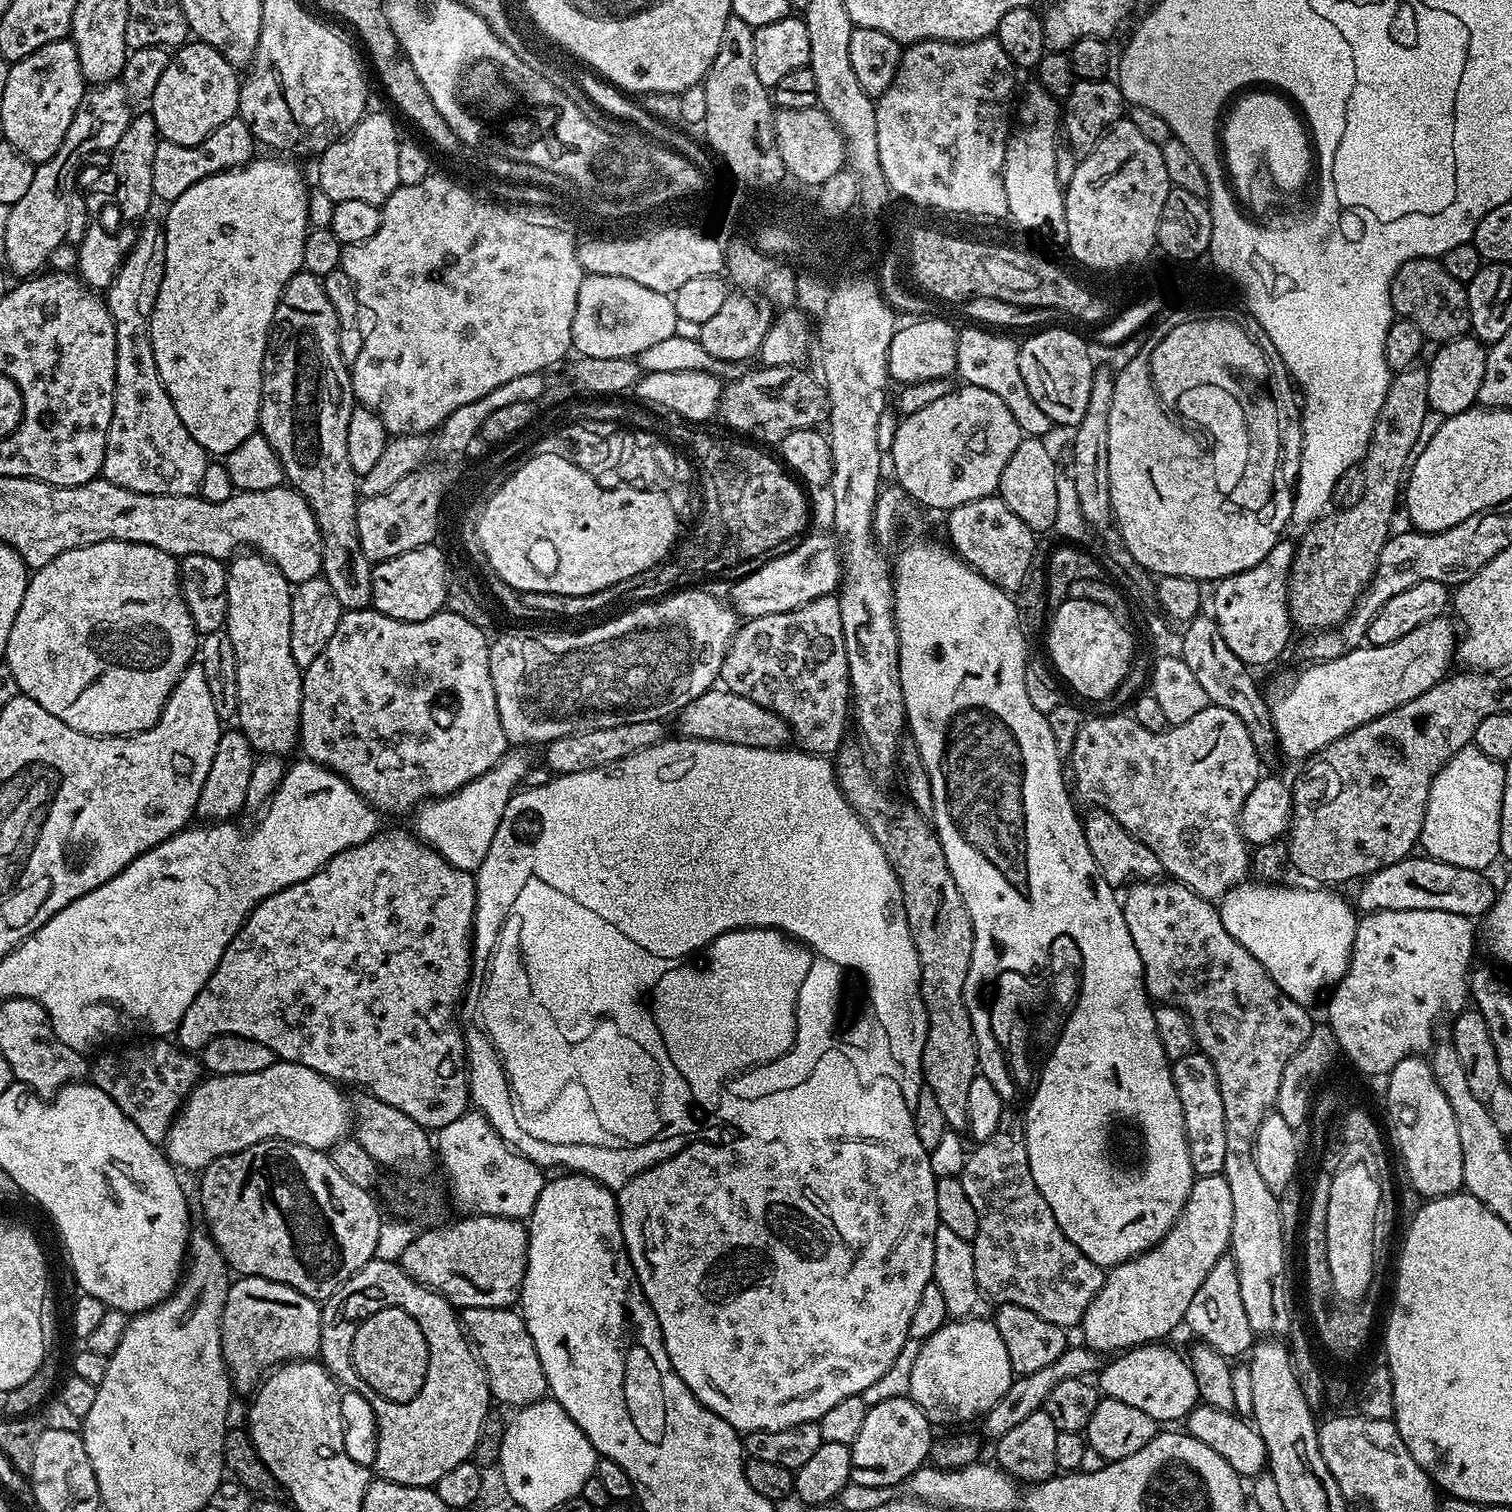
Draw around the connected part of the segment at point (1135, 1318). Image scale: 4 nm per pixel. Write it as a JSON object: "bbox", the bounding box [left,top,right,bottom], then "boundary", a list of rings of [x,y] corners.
{"bbox":[1082,1174,1234,1352],"boundary":[[[1217,1174],[1215,1176],[1200,1176],[1192,1185],[1192,1195],[1188,1197],[1188,1201],[1184,1203],[1184,1210],[1181,1212],[1179,1219],[1176,1220],[1175,1226],[1171,1228],[1160,1240],[1160,1243],[1156,1247],[1149,1249],[1143,1256],[1129,1261],[1124,1265],[1117,1265],[1107,1273],[1104,1285],[1098,1290],[1098,1294],[1092,1299],[1090,1306],[1082,1321],[1082,1329],[1084,1328],[1084,1340],[1083,1343],[1089,1348],[1094,1348],[1097,1351],[1110,1352],[1114,1348],[1116,1350],[1129,1350],[1137,1346],[1148,1346],[1153,1342],[1160,1342],[1163,1336],[1168,1336],[1176,1327],[1184,1324],[1184,1315],[1187,1312],[1187,1307],[1190,1306],[1190,1302],[1194,1299],[1194,1294],[1198,1292],[1199,1286],[1202,1282],[1205,1282],[1206,1276],[1210,1274],[1210,1270],[1214,1269],[1214,1266],[1220,1259],[1226,1256],[1232,1243],[1232,1215],[1234,1214],[1234,1202],[1230,1196],[1230,1186],[1227,1181],[1224,1180],[1223,1175]]]}

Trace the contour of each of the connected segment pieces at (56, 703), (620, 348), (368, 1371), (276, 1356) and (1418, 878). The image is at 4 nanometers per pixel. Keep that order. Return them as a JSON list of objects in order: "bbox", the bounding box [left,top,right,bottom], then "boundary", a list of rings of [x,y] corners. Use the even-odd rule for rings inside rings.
[{"bbox":[2,540,198,736],"boundary":[[[107,540],[74,550],[66,550],[54,557],[46,566],[35,569],[31,573],[26,594],[22,598],[22,606],[14,618],[14,626],[10,626],[10,638],[6,642],[6,650],[2,656],[10,674],[14,674],[14,682],[18,682],[21,693],[38,702],[42,710],[50,710],[54,718],[62,718],[66,726],[74,730],[82,730],[82,734],[91,736],[131,736],[137,732],[144,732],[145,729],[152,728],[156,724],[160,718],[160,712],[164,709],[164,703],[168,701],[169,693],[180,680],[181,673],[193,663],[197,652],[198,633],[196,627],[192,625],[192,616],[180,594],[177,557],[154,546],[135,544],[129,540]]]},{"bbox":[572,275,676,358],"boundary":[[[585,275],[580,281],[572,323],[572,347],[581,357],[638,358],[650,346],[675,336],[676,311],[667,292],[646,290],[636,282],[613,276]]]},{"bbox":[351,1307,428,1404],"boundary":[[[386,1307],[361,1321],[352,1339],[351,1358],[352,1365],[355,1366],[363,1385],[365,1387],[370,1386],[375,1395],[382,1396],[388,1401],[398,1402],[399,1404],[410,1402],[425,1385],[425,1376],[428,1373],[428,1347],[426,1346],[425,1335],[422,1334],[421,1327],[418,1326],[416,1320],[410,1318],[401,1308]],[[394,1338],[401,1338],[403,1343],[400,1348],[404,1353],[396,1354],[393,1352]]]},{"bbox":[220,1276,322,1389],"boundary":[[[240,1276],[233,1279],[228,1286],[228,1297],[220,1319],[220,1341],[224,1362],[235,1387],[240,1389],[252,1382],[254,1384],[261,1377],[260,1368],[267,1369],[277,1362],[286,1362],[291,1358],[315,1357],[320,1351],[322,1334],[320,1310],[321,1305],[317,1301],[285,1284],[270,1282],[261,1276]]]},{"bbox":[1358,856,1497,918],"boundary":[[[1409,856],[1402,861],[1381,868],[1361,881],[1358,892],[1360,912],[1385,912],[1386,910],[1446,910],[1469,918],[1482,917],[1493,909],[1497,899],[1496,886],[1484,876],[1482,870],[1454,866],[1429,856]]]}]

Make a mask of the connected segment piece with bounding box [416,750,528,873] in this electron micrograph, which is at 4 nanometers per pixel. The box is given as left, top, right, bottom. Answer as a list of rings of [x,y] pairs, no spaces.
[[[509,750],[496,767],[462,785],[457,792],[421,803],[420,813],[416,816],[419,839],[448,864],[464,872],[475,873],[490,850],[490,842],[494,842],[494,834],[510,798],[521,787],[520,779],[527,772],[528,756],[524,750]]]

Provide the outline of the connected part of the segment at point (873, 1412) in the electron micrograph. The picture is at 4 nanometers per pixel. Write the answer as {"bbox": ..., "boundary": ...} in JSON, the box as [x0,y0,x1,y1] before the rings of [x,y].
{"bbox":[850,1395,934,1490],"boundary":[[[907,1395],[895,1396],[886,1402],[871,1405],[866,1414],[866,1422],[862,1422],[862,1430],[858,1430],[858,1438],[854,1438],[850,1446],[852,1449],[851,1483],[873,1490],[888,1488],[891,1484],[903,1484],[907,1476],[925,1467],[934,1443],[932,1431],[934,1428],[927,1414]]]}

